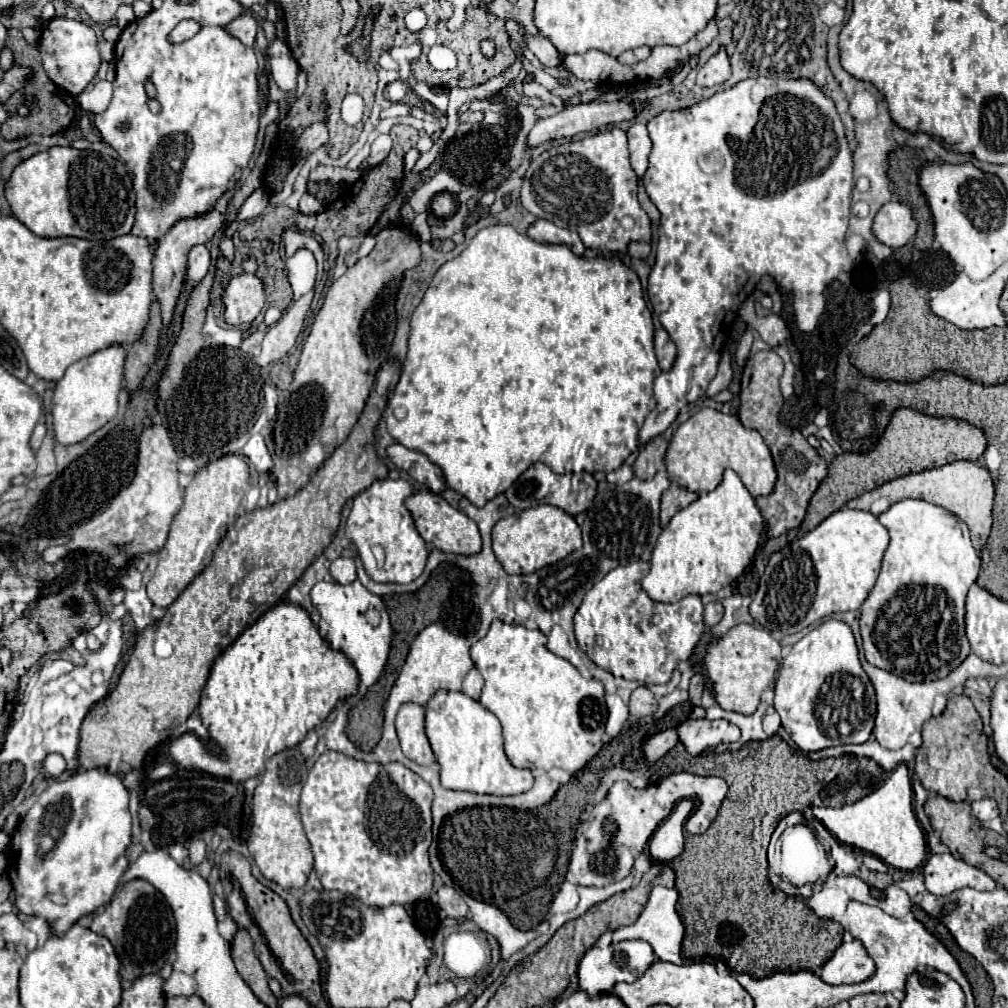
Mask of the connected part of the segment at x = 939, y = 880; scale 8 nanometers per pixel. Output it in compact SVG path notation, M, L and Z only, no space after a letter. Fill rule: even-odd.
M952 853L930 855L924 865L924 885L934 895L948 895L964 887L974 887L978 891L992 891L996 887L982 869L956 859Z

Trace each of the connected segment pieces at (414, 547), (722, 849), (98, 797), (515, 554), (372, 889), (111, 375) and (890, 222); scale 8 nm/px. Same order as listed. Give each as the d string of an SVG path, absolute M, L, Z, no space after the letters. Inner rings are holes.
M382 479L374 481L368 489L354 497L354 505L346 521L346 537L356 545L366 573L376 583L410 583L424 571L428 549L414 527L410 511L404 507L404 499L412 493L412 485L404 479ZM372 545L382 545L386 551L386 561L382 567L378 567L374 559L370 549Z
M778 735L762 743L752 741L740 751L726 751L722 755L726 767L724 779L730 785L726 803L722 803L718 817L706 833L696 837L690 837L686 833L684 851L678 859L672 861L672 869L676 873L676 891L680 893L678 915L686 927L682 941L684 957L694 959L704 955L718 955L724 959L724 963L730 965L730 969L734 969L736 973L748 973L754 979L768 977L776 971L818 971L826 963L826 959L830 959L830 955L834 955L834 951L842 945L842 927L836 921L814 915L814 911L802 897L792 897L790 905L788 895L768 881L767 862L767 848L779 821L792 811L804 811L806 807L814 806L820 791L838 775L842 761L840 757L812 761L796 749L794 759L790 759L790 749L786 749L782 771L774 771L772 749L776 745Z
M102 767L50 783L12 835L8 877L16 891L18 911L46 919L54 935L64 935L82 915L110 903L128 869L128 861L122 859L132 831L128 797L120 777Z
M538 505L532 509L524 509L516 515L504 517L494 525L492 531L494 555L502 563L504 571L510 575L526 575L534 573L546 565L552 565L572 551L582 547L580 525L572 515L554 505Z
M338 751L322 753L316 759L316 763L312 765L312 769L308 771L308 779L302 787L302 797L300 797L300 817L302 817L304 831L308 835L308 841L312 845L314 869L318 873L318 879L320 879L322 887L326 891L338 889L342 893L354 895L370 907L388 907L388 905L394 905L394 903L408 905L408 903L418 901L424 895L428 895L432 891L432 883L434 883L434 871L430 867L430 855L428 855L428 847L430 847L430 841L432 841L432 813L430 813L432 799L434 799L434 795L432 795L430 785L420 775L416 775L414 771L410 771L408 767L404 767L398 761L390 761L386 765L382 765L382 763L366 763L366 761L360 761L360 759L348 757L344 753L338 753Z
M112 343L106 349L100 349L72 363L66 369L64 377L56 381L52 399L52 417L56 441L60 445L72 445L86 439L116 415L118 393L122 389L124 379L124 359L126 349L120 343Z
M898 199L882 205L872 223L874 237L892 249L906 245L914 237L916 229L918 223L914 223L910 209L904 203L898 203Z

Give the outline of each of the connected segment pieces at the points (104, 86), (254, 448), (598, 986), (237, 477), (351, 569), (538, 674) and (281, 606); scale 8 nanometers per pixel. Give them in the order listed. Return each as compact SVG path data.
M96 79L86 89L88 91L82 91L76 95L76 101L88 113L94 113L94 115L102 113L112 99L112 83L106 79Z
M252 435L248 439L248 443L244 445L244 455L250 459L250 463L256 467L258 473L270 471L272 465L274 465L272 457L270 457L270 451L268 451L262 435Z
M620 941L612 943L608 947L592 947L590 951L584 953L580 967L578 967L578 979L580 979L580 989L586 991L588 995L602 995L602 993L612 993L614 985L618 981L632 983L638 977L644 975L644 971L654 963L654 951L646 941Z
M224 455L196 473L192 483L184 489L184 505L172 521L168 541L158 553L160 561L154 577L146 585L148 597L156 607L168 607L186 589L186 585L212 561L214 549L222 539L222 527L228 523L230 503L234 509L240 505L244 489L248 485L248 463L242 455Z
M338 557L338 559L332 561L332 565L330 565L330 575L332 575L338 583L342 583L342 585L352 583L352 581L356 579L354 559L350 559L350 557Z
M496 619L486 637L482 637L470 649L474 667L484 677L480 703L500 719L504 727L506 757L514 767L544 771L560 767L564 771L576 773L602 747L604 725L608 717L604 685L596 679L584 679L570 661L550 653L546 649L546 641L548 639L540 629L526 629L524 625L510 625Z
M286 601L274 605L214 661L198 711L210 737L222 747L224 759L216 759L216 765L212 763L204 767L204 771L230 779L232 783L242 783L250 777L262 775L264 763L272 755L296 747L310 729L318 727L330 715L338 699L354 695L356 689L358 671L342 653L330 649L330 645L320 637L318 629L312 625L308 613L300 605Z

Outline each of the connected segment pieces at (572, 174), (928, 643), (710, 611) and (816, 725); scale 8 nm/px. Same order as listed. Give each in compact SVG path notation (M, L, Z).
M618 127L540 153L528 167L522 205L536 217L578 231L582 243L604 253L626 253L630 241L652 239L652 223L636 199L638 179L628 161L626 133Z
M902 499L878 519L890 531L890 545L884 553L878 581L862 605L860 633L864 639L864 655L868 663L910 683L942 679L970 653L970 643L964 631L964 601L968 589L976 583L980 557L970 543L966 523L938 505L920 499Z
M710 601L704 609L704 621L708 627L714 627L722 619L722 615L724 615L724 607L720 601Z
M828 619L792 647L778 671L774 709L780 713L782 727L790 733L792 741L806 753L834 745L864 743L872 735L876 695L860 665L850 625Z

